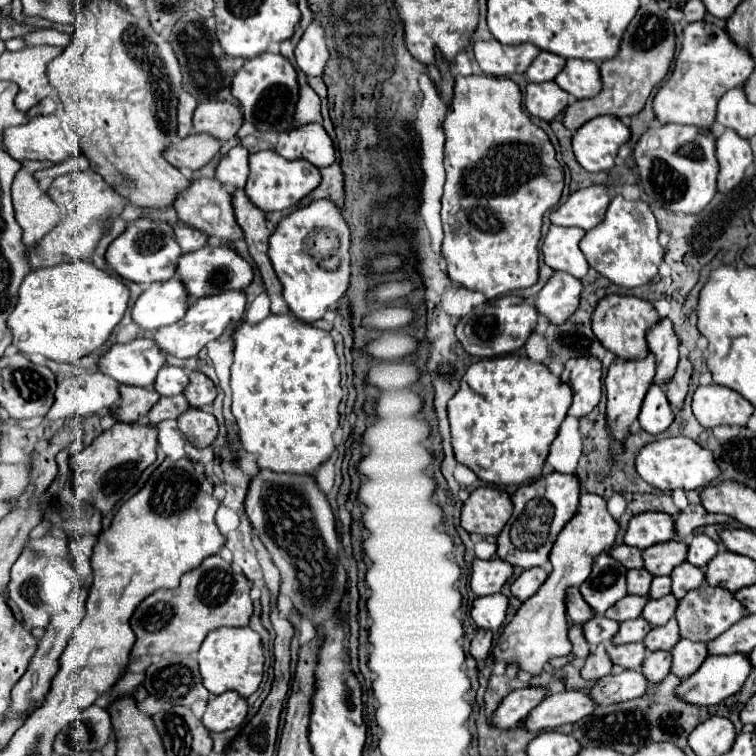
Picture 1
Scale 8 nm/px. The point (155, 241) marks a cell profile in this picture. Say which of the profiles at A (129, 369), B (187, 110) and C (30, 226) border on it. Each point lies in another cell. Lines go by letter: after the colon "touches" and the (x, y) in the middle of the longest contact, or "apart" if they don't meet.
A: apart
B: apart
C: apart

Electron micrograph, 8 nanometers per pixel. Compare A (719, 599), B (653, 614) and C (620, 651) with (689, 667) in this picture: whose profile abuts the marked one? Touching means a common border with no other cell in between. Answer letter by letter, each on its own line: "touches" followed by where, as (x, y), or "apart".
A: touches (694, 641)
B: apart
C: apart

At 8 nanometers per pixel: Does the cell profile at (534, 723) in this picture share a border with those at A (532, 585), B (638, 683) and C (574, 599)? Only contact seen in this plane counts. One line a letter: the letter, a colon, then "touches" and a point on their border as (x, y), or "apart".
A: apart
B: touches (593, 698)
C: apart

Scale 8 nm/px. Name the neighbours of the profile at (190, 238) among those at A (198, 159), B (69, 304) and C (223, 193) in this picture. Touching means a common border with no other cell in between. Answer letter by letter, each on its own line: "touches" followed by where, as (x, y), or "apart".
A: apart
B: apart
C: touches (197, 229)

